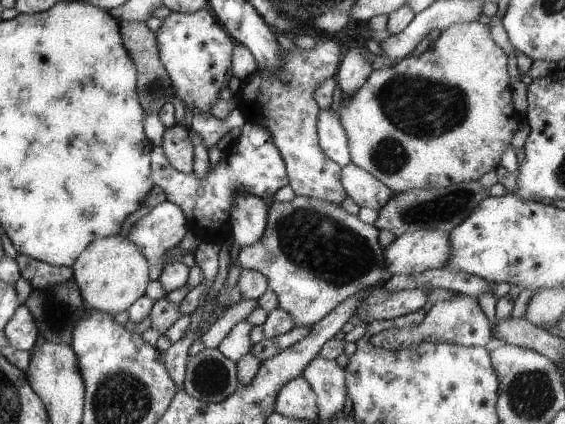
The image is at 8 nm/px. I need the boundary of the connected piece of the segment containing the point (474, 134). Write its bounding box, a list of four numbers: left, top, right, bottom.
[338,21,523,194]

